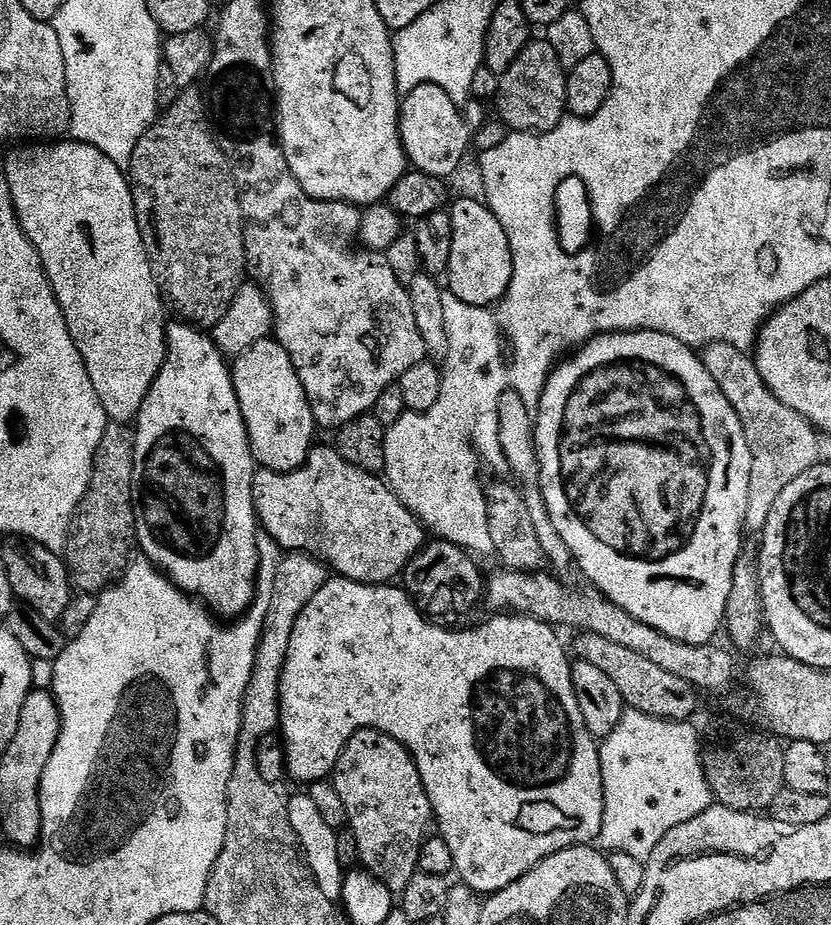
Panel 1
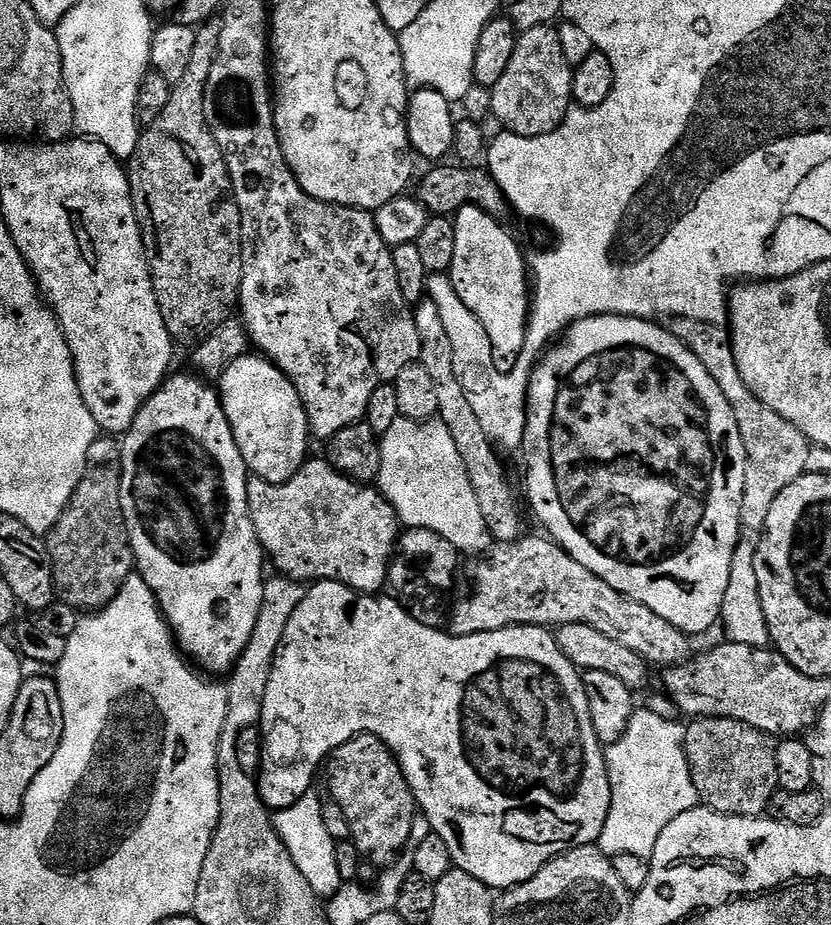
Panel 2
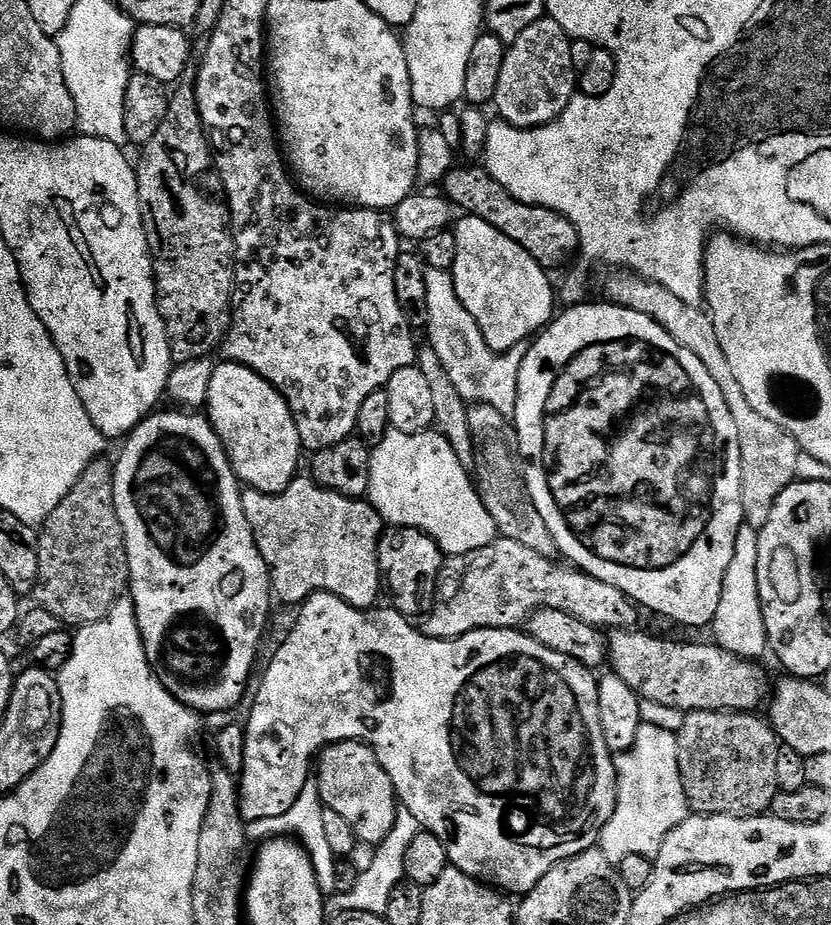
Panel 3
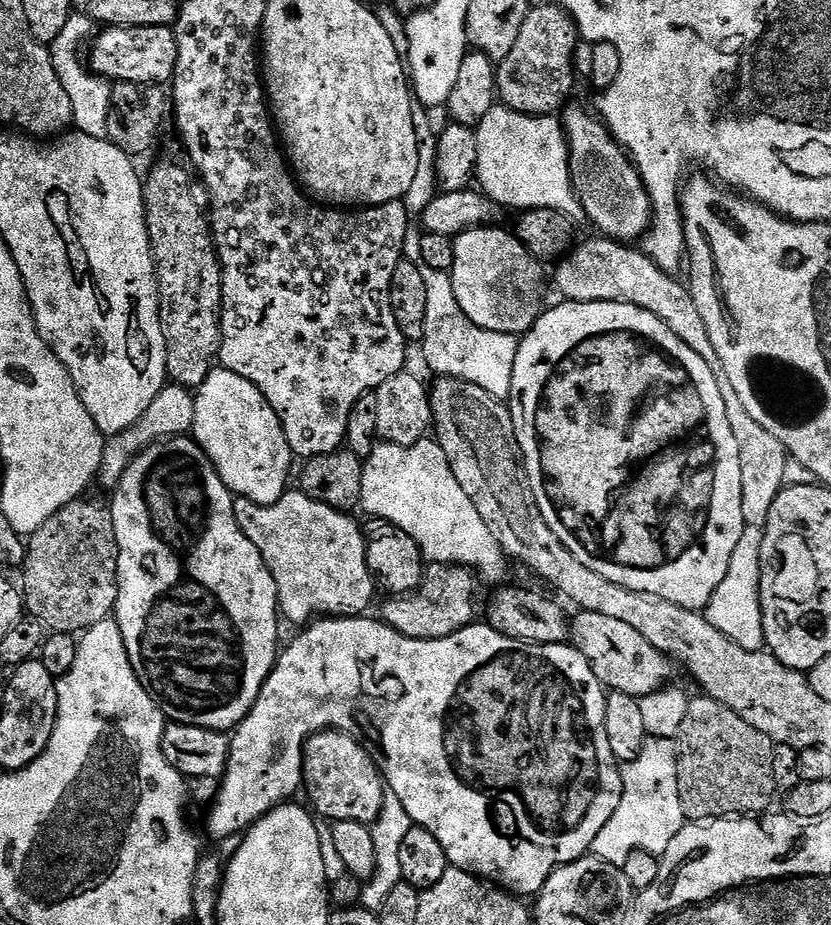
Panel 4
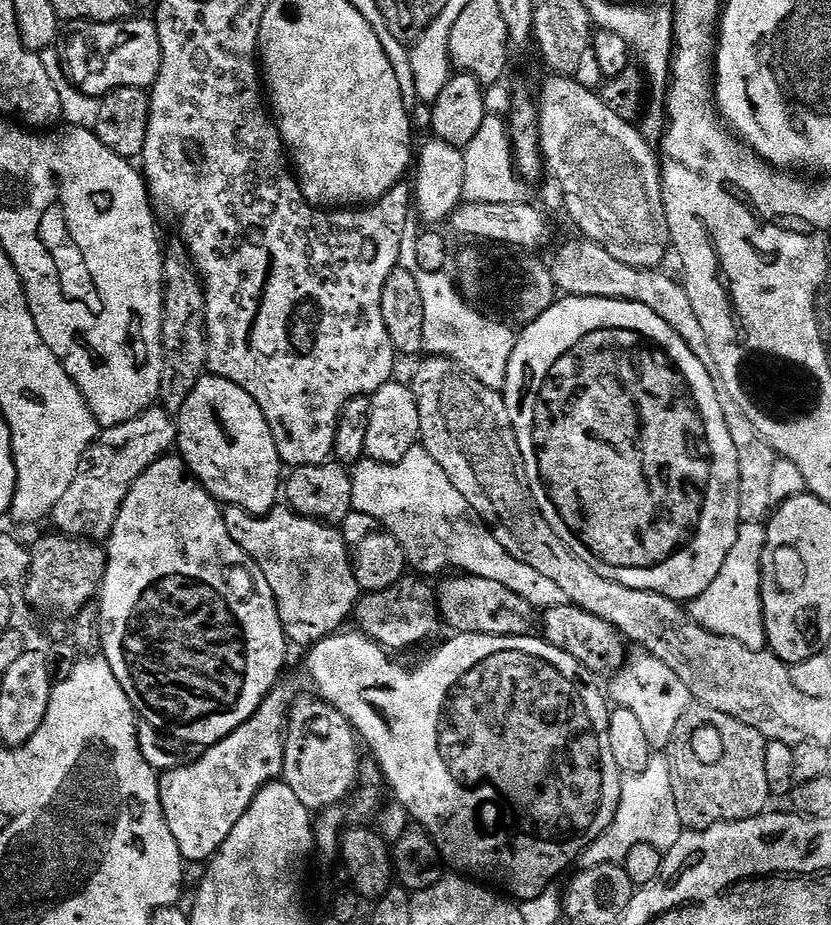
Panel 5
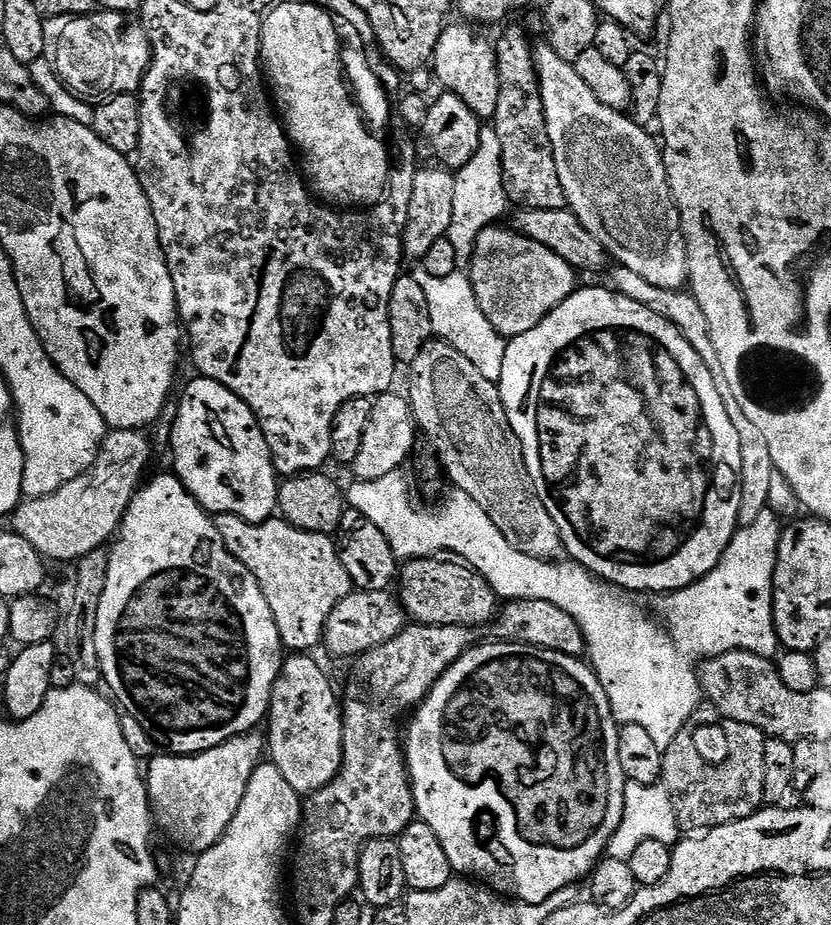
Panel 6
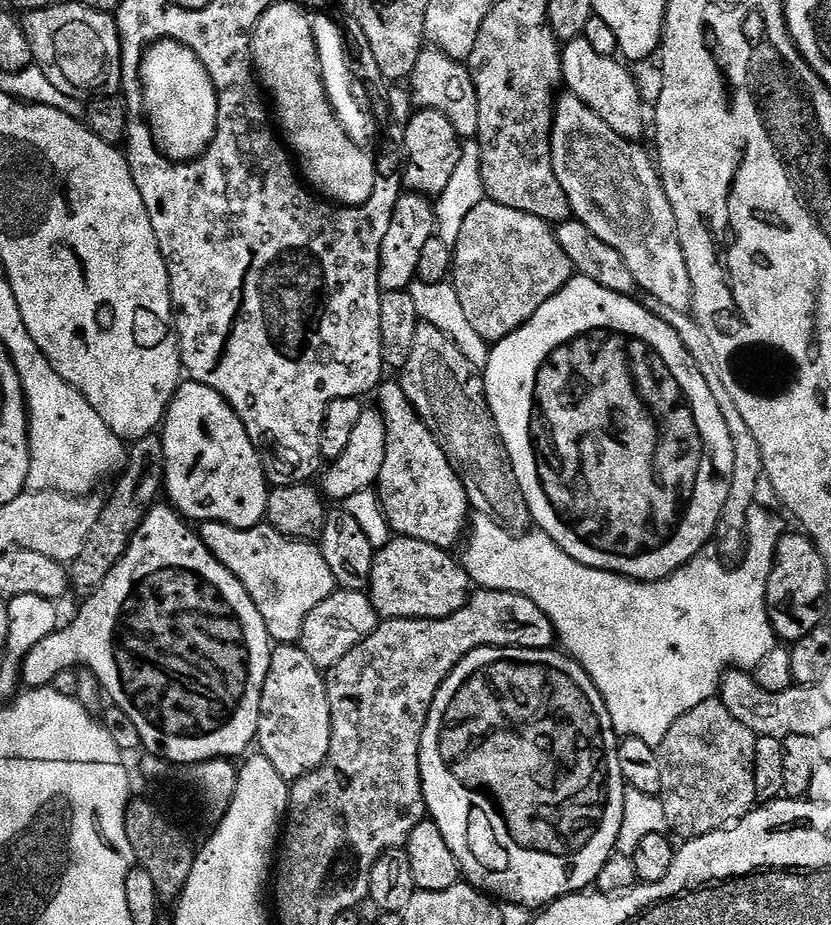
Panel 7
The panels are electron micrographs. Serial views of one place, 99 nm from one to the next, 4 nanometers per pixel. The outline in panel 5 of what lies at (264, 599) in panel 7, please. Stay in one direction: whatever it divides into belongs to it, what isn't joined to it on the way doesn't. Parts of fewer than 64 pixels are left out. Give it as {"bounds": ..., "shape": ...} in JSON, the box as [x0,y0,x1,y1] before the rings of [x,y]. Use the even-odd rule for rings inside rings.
{"bounds":[223,506,362,645],"shape":[[[228,506],[223,509],[223,514],[230,538],[234,538],[234,542],[238,542],[238,546],[242,546],[242,550],[246,550],[266,574],[266,582],[270,582],[276,608],[280,611],[280,621],[284,624],[284,634],[293,645],[314,645],[341,631],[347,620],[349,623],[362,593],[354,578],[352,557],[348,554],[343,535],[333,525],[300,516],[287,506],[277,506],[265,516],[252,516],[246,510]]]}

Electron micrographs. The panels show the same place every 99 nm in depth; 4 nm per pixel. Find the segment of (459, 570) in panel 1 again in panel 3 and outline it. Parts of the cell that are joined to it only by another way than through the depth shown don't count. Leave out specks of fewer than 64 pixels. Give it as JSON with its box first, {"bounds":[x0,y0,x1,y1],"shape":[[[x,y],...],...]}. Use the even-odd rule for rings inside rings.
{"bounds":[380,527,445,618],"shape":[[[393,527],[380,537],[380,575],[387,591],[389,588],[396,599],[395,607],[405,616],[416,618],[416,615],[419,617],[425,610],[431,609],[445,559],[434,538],[413,528]]]}

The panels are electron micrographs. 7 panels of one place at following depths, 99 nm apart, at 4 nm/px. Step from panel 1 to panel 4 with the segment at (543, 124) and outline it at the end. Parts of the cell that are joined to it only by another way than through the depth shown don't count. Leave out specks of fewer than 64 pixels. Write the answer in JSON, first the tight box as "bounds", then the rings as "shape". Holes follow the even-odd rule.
{"bounds":[496,2,579,116],"shape":[[[551,2],[533,5],[513,49],[497,65],[496,86],[501,103],[529,116],[553,115],[559,111],[574,86],[576,45],[579,42],[579,32],[568,12]]]}

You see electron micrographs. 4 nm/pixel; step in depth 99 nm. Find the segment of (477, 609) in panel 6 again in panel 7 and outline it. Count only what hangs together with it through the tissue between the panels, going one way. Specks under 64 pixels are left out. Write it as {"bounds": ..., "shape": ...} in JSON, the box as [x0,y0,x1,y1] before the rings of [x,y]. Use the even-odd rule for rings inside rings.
{"bounds":[366,536,474,620],"shape":[[[396,536],[389,539],[388,545],[376,552],[372,570],[368,573],[366,595],[372,601],[377,617],[384,620],[437,620],[462,610],[468,603],[474,585],[463,563],[457,557],[455,560],[452,555],[451,551],[418,538]]]}

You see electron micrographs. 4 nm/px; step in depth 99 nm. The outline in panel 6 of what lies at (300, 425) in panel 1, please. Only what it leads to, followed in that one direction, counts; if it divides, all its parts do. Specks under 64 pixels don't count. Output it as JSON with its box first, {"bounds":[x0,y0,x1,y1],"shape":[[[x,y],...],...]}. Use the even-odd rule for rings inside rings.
{"bounds":[170,378,280,524],"shape":[[[195,378],[178,396],[178,418],[172,427],[170,453],[174,474],[186,486],[186,490],[209,514],[234,514],[251,524],[261,524],[273,519],[277,511],[276,499],[280,493],[278,473],[268,449],[266,438],[262,434],[256,415],[226,386],[213,380]]]}

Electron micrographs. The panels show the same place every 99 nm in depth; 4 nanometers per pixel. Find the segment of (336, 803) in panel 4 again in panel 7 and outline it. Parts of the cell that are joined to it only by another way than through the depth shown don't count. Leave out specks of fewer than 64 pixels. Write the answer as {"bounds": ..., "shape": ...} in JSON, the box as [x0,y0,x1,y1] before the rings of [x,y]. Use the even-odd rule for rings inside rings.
{"bounds":[256,644,332,782],"shape":[[[281,644],[273,647],[270,670],[266,674],[266,682],[262,690],[262,702],[260,703],[260,717],[258,718],[258,730],[256,740],[259,751],[282,774],[282,778],[289,782],[309,776],[317,772],[326,762],[330,754],[330,738],[332,737],[332,714],[328,701],[328,686],[325,673],[314,662],[310,662],[310,654],[304,652],[303,647],[296,644]]]}

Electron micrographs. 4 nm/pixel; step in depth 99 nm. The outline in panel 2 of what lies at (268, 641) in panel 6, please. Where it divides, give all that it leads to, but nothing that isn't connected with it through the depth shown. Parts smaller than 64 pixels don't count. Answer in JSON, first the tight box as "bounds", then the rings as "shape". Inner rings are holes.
{"bounds":[122,375,266,673],"shape":[[[169,375],[159,390],[138,410],[138,418],[130,426],[128,432],[122,436],[122,510],[128,527],[128,537],[132,543],[132,553],[136,556],[135,571],[156,595],[161,605],[161,611],[168,617],[172,625],[177,643],[189,657],[194,656],[204,662],[208,668],[216,672],[227,673],[246,650],[250,642],[250,634],[254,634],[254,622],[258,622],[258,614],[262,610],[264,601],[264,581],[266,571],[266,557],[264,547],[260,544],[258,534],[254,530],[254,522],[248,505],[248,482],[250,473],[246,462],[242,458],[242,450],[235,441],[230,422],[224,413],[224,406],[220,401],[220,393],[203,379],[195,380],[192,376]]]}

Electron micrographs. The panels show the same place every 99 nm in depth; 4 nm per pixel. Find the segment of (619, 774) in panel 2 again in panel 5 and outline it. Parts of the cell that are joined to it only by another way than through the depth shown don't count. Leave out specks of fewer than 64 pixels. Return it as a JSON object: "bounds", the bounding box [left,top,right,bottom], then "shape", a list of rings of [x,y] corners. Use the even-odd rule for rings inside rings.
{"bounds":[578,650,690,867],"shape":[[[643,650],[637,653],[637,656],[629,655],[624,661],[624,667],[611,677],[610,696],[613,701],[616,699],[615,703],[619,707],[631,710],[642,721],[653,750],[664,750],[672,740],[678,718],[682,718],[690,706],[686,682],[682,682],[682,678],[678,678],[678,674],[674,674],[666,662],[658,662],[658,658]],[[654,754],[647,763],[646,770],[638,770],[638,774],[630,774],[621,779],[620,805],[614,822],[610,822],[608,829],[583,852],[578,861],[579,867],[623,865],[626,854],[630,854],[630,849],[638,846],[638,842],[667,850],[674,846],[674,842],[678,842],[681,831],[678,806],[674,802],[674,786],[670,782],[670,762],[667,755]]]}

